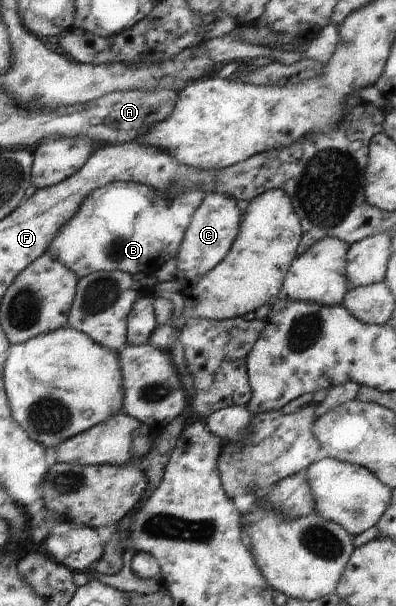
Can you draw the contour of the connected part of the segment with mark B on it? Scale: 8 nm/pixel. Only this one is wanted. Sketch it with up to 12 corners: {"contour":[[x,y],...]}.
{"contour":[[193,188],[93,189],[47,252],[78,278],[176,257]]}

